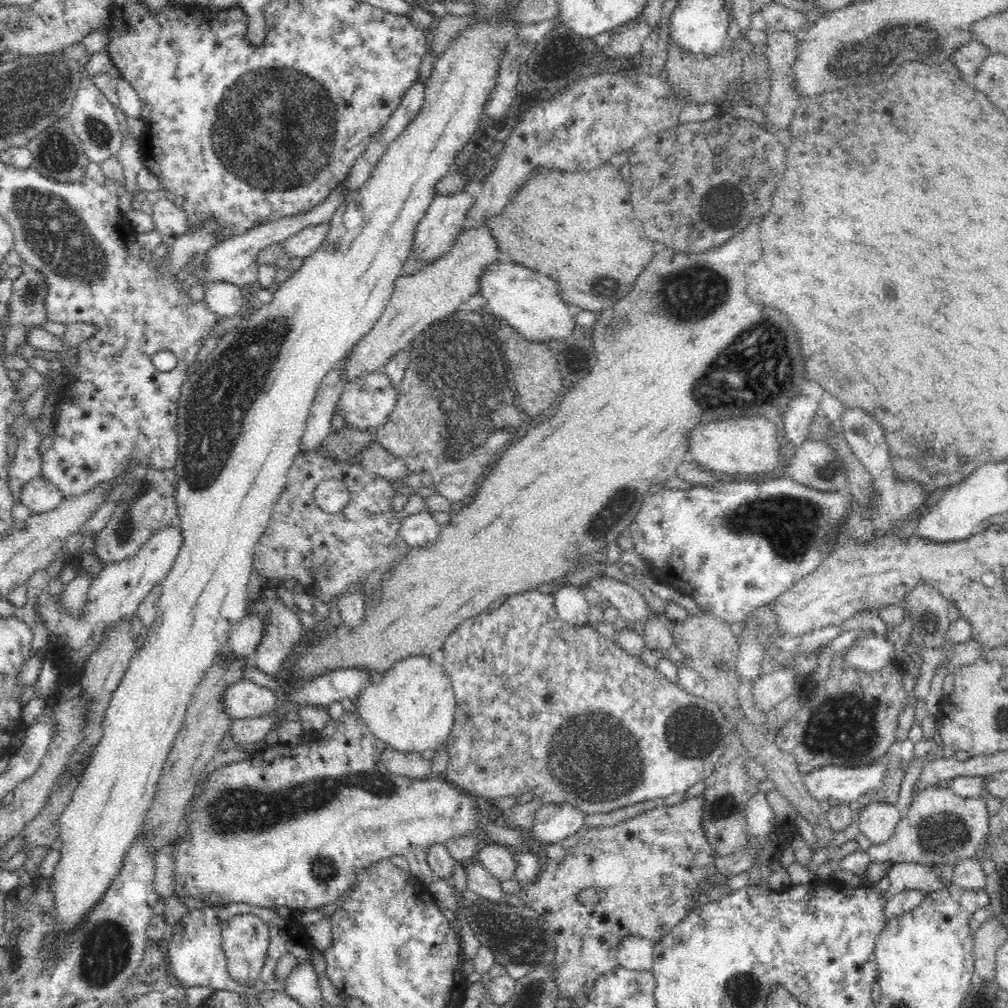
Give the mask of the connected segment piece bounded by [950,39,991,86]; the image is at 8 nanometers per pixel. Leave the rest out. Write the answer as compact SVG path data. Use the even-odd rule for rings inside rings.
M972 39L968 44L957 48L950 58L958 68L958 71L962 72L962 80L971 86L975 86L976 72L979 72L984 60L990 54L991 52L986 45Z

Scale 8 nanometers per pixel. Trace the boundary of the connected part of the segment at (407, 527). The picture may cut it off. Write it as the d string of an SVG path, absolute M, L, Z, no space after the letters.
M420 512L403 520L400 538L410 548L427 546L440 537L441 527L434 522L430 512Z

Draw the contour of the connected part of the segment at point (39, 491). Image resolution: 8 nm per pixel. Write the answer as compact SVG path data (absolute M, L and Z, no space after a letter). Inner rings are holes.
M42 476L30 480L23 487L21 497L21 503L34 515L55 510L63 500L62 492Z

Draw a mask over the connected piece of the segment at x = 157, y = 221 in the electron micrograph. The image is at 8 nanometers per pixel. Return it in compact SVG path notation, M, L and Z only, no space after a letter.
M161 195L160 200L153 204L151 216L155 229L166 240L180 236L189 229L186 211L164 195Z

